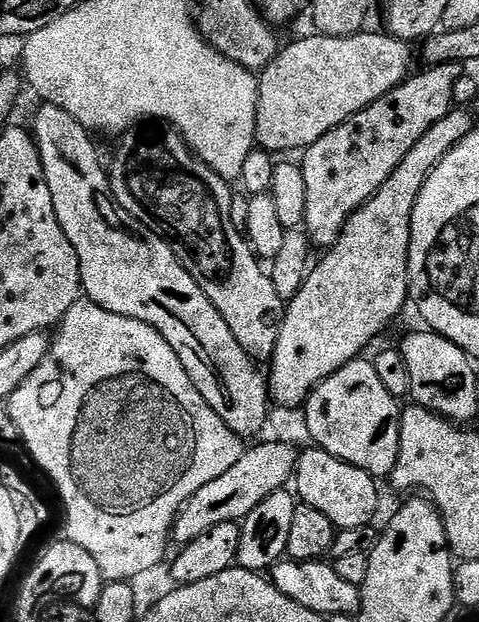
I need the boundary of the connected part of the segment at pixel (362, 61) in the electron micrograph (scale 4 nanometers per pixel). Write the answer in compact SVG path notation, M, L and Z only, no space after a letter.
M362 30L354 36L312 34L282 47L277 57L259 72L259 106L257 107L257 144L270 154L293 152L311 147L323 134L347 122L359 110L371 106L391 90L409 79L413 68L414 45L407 40L381 32Z

